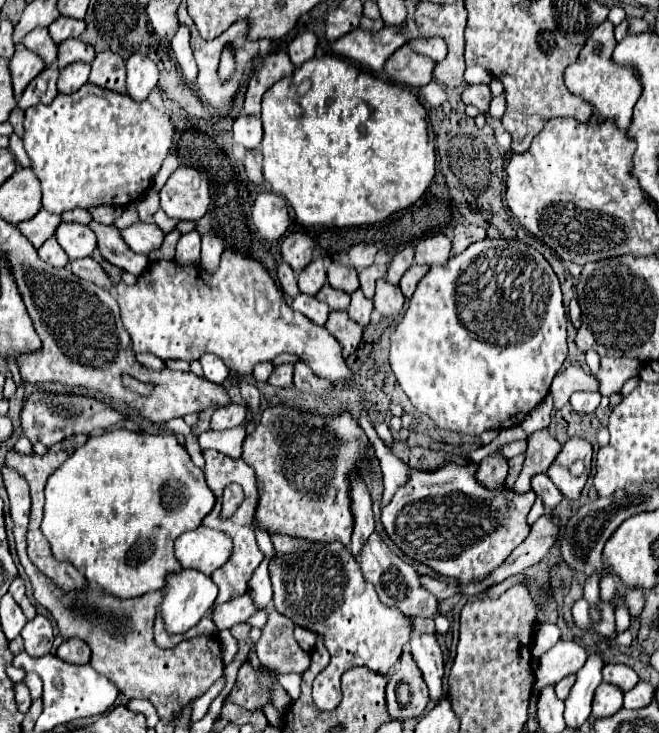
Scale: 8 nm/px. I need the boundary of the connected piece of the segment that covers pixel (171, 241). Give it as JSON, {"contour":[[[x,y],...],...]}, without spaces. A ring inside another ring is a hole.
{"contour":[[[171,231],[169,235],[165,235],[161,247],[155,249],[155,251],[151,251],[149,253],[149,259],[151,261],[157,261],[157,259],[173,259],[175,257],[175,245],[177,245],[179,237],[181,237],[179,231]]]}

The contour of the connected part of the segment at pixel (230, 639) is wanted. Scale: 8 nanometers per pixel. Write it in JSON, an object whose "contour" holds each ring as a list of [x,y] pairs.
{"contour":[[[229,631],[219,633],[219,637],[221,637],[221,641],[223,641],[223,663],[227,665],[227,663],[233,661],[233,657],[235,657],[235,653],[237,653],[237,639],[235,639]]]}

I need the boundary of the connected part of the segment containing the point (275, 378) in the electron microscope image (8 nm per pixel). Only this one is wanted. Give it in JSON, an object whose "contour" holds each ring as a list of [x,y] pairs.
{"contour":[[[279,365],[273,369],[269,383],[275,387],[293,387],[293,365]]]}

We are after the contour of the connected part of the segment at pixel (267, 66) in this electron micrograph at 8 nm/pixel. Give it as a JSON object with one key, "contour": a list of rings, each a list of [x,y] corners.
{"contour":[[[285,51],[271,53],[261,59],[261,63],[255,67],[249,83],[247,83],[247,93],[243,109],[249,115],[259,115],[261,113],[261,97],[263,93],[279,79],[291,77],[295,65],[291,63],[289,55]]]}

